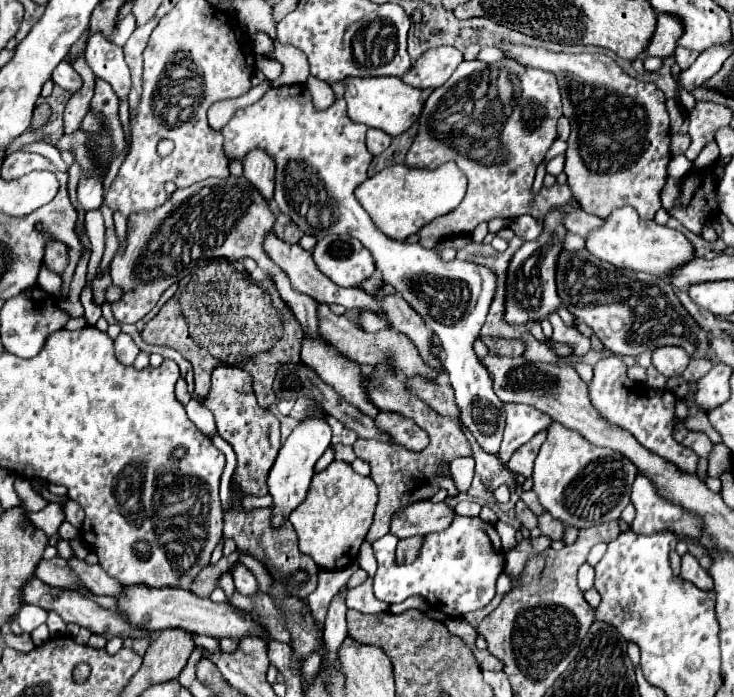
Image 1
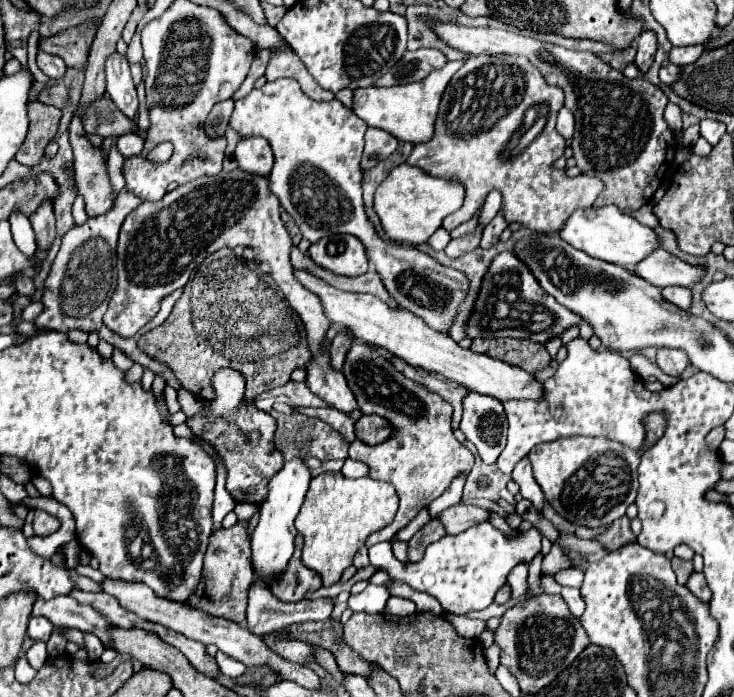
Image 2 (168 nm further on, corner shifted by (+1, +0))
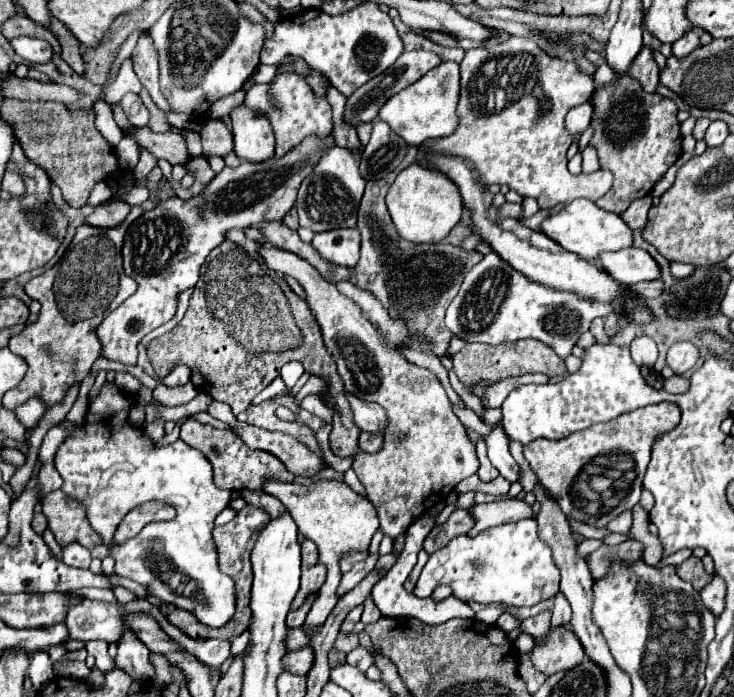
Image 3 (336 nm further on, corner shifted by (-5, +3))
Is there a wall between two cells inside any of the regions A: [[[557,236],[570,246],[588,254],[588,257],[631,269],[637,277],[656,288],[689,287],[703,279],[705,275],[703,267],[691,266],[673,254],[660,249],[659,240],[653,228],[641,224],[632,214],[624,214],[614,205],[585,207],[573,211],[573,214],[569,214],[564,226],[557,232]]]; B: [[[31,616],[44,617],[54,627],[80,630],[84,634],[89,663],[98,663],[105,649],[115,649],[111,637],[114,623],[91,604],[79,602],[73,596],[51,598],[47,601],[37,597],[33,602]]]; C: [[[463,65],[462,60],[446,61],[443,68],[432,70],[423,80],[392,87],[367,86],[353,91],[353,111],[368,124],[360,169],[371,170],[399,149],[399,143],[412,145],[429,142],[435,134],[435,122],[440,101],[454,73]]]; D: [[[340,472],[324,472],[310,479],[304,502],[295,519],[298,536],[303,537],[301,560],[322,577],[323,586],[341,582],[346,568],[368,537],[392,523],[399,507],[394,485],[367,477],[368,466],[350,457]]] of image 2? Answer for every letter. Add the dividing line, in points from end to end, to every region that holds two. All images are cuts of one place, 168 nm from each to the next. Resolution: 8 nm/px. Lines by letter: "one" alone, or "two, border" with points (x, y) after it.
A: two, border (659, 248), (647, 253), (631, 269)
B: two, border (82, 632), (92, 633), (105, 648)
C: two, border (369, 127), (373, 126), (384, 129), (399, 142)
D: two, border (339, 472), (351, 478), (366, 477)

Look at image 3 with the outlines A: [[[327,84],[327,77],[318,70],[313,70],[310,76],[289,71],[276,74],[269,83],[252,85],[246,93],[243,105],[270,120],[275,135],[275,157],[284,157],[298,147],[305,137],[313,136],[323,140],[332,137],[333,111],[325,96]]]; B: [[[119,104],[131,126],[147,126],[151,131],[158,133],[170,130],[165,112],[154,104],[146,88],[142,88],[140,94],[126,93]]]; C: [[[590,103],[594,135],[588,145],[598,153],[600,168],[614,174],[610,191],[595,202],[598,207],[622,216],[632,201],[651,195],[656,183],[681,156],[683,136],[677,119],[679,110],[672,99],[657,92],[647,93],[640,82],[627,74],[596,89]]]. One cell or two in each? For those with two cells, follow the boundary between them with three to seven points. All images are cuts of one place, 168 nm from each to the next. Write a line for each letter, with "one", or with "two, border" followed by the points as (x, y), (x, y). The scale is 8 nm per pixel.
A: two, border (305, 76), (307, 84), (317, 94), (324, 96)
B: two, border (139, 94), (139, 99), (148, 111), (147, 125)
C: one

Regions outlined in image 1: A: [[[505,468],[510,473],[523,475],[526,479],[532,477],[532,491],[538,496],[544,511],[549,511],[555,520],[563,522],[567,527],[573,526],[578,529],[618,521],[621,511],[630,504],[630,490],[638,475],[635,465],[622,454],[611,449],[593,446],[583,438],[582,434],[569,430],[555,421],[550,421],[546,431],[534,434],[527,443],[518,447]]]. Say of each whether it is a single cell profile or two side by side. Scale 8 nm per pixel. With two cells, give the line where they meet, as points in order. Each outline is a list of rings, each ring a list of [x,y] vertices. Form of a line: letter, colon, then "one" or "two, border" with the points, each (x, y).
A: two, border (546, 431), (545, 439), (539, 446), (533, 462), (532, 476)

